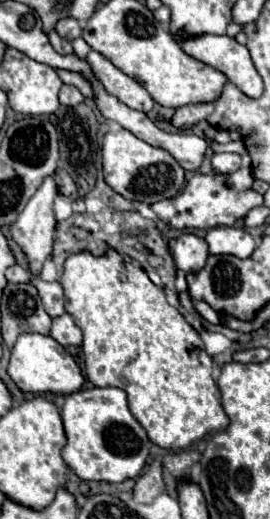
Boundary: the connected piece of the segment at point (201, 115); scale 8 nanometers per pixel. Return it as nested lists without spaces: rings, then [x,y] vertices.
[[[195,104],[195,106],[181,106],[175,110],[175,114],[169,118],[169,124],[173,124],[177,130],[193,128],[195,124],[207,120],[207,116],[213,112],[213,104]]]

